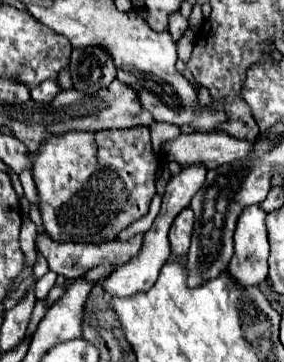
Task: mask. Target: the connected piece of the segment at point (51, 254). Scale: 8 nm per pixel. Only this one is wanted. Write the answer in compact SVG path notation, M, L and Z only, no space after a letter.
M39 233L37 239L35 239L35 249L39 255L43 255L49 263L49 269L55 271L57 275L63 275L65 279L79 279L85 271L97 267L97 265L111 265L113 269L129 263L133 257L139 255L141 251L141 243L143 243L143 233L137 233L133 235L131 239L127 241L119 241L119 239L113 239L113 241L105 241L101 245L87 245L87 243L59 243L59 241L53 241L47 233Z

